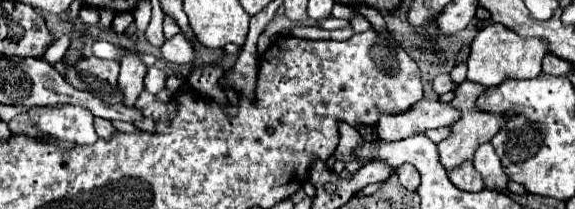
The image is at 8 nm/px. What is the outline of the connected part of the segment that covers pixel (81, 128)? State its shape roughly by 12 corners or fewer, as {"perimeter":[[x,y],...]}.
{"perimeter":[[82,106],[32,108],[34,126],[62,142],[94,144],[94,116]]}

